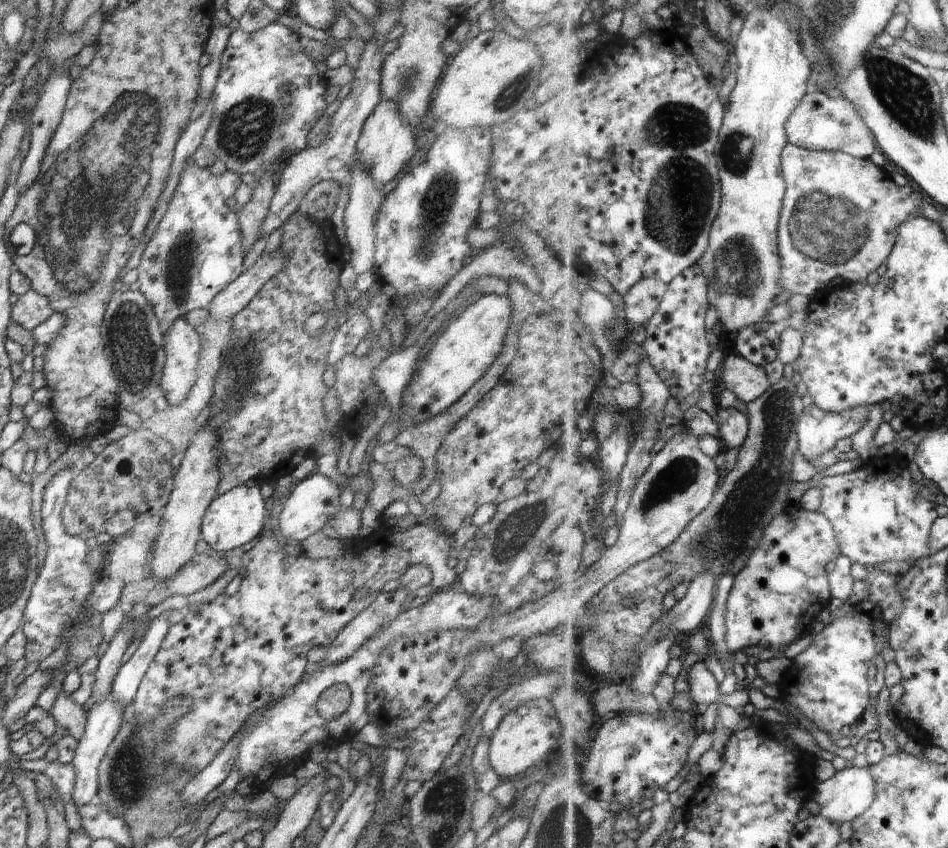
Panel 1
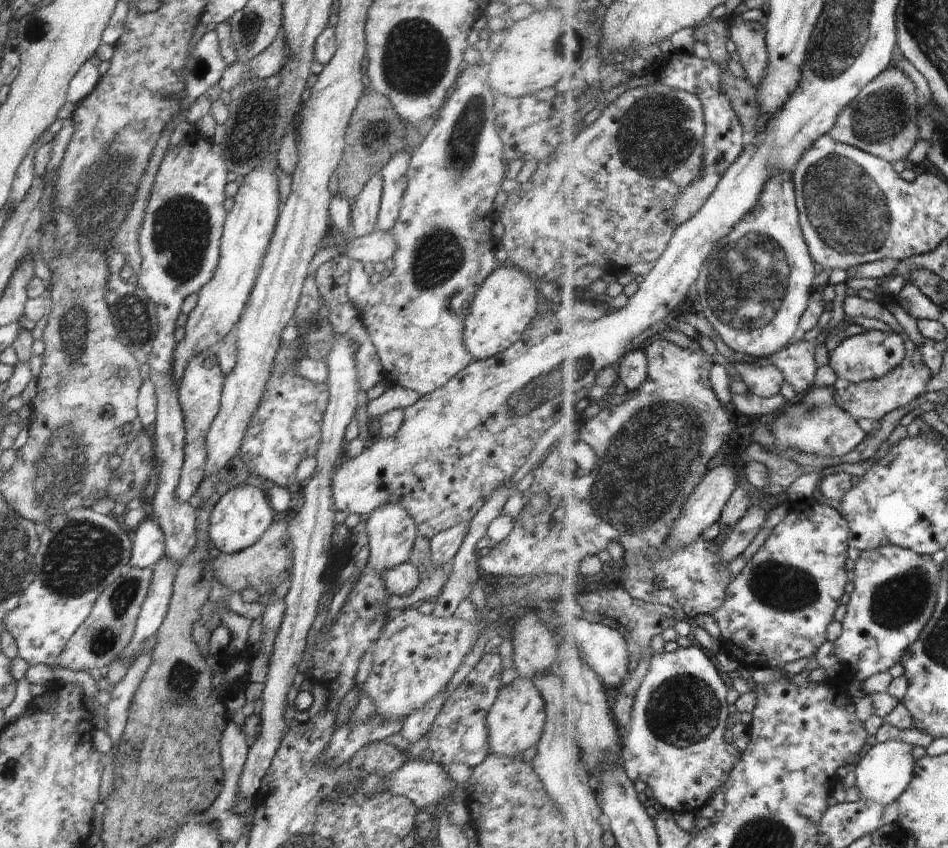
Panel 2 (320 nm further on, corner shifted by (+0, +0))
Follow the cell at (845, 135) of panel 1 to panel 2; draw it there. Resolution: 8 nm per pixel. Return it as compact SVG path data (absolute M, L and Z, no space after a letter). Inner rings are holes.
M892 67L874 79L861 95L840 115L834 130L830 132L837 141L873 153L892 164L906 161L921 140L919 116L922 98L916 92L916 84L904 70Z

